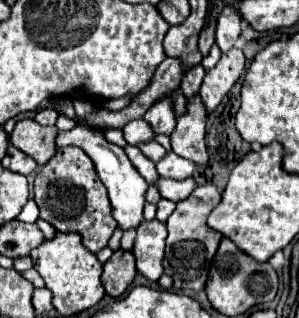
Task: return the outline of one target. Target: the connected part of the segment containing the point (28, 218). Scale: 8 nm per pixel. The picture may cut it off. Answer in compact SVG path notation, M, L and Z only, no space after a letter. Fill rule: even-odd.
M30 199L30 201L24 205L22 213L20 213L16 219L18 219L18 221L24 221L24 223L36 223L36 219L38 219L38 207L36 207L36 203Z

